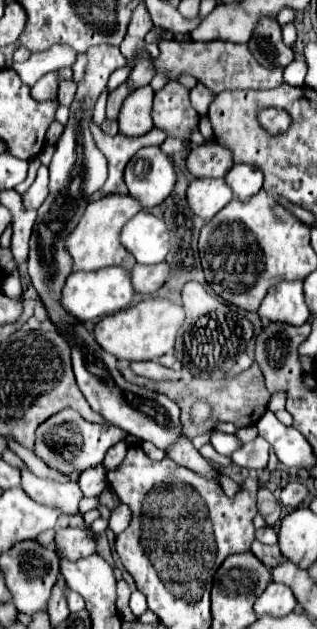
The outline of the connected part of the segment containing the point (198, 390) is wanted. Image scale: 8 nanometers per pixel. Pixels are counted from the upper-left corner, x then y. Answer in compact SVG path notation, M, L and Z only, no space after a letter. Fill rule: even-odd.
M253 363L253 367L243 371L241 375L237 375L233 379L221 379L221 381L213 381L213 379L193 379L191 383L189 381L151 381L151 379L135 375L133 371L131 371L131 379L145 381L147 389L163 391L163 395L167 395L169 399L173 399L181 407L181 423L183 423L185 437L195 437L195 435L203 435L203 433L211 431L215 421L231 421L237 427L255 425L257 419L267 411L267 403L269 403L269 397L271 397L271 393L265 389L265 381L263 381L263 375L261 375L261 369L259 369L257 363ZM195 401L211 403L213 417L209 419L209 425L193 425L191 405Z

